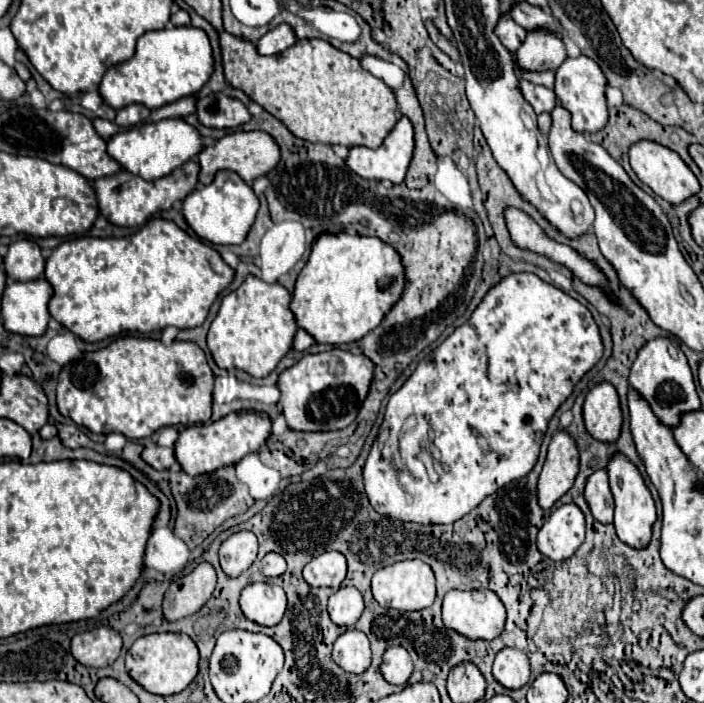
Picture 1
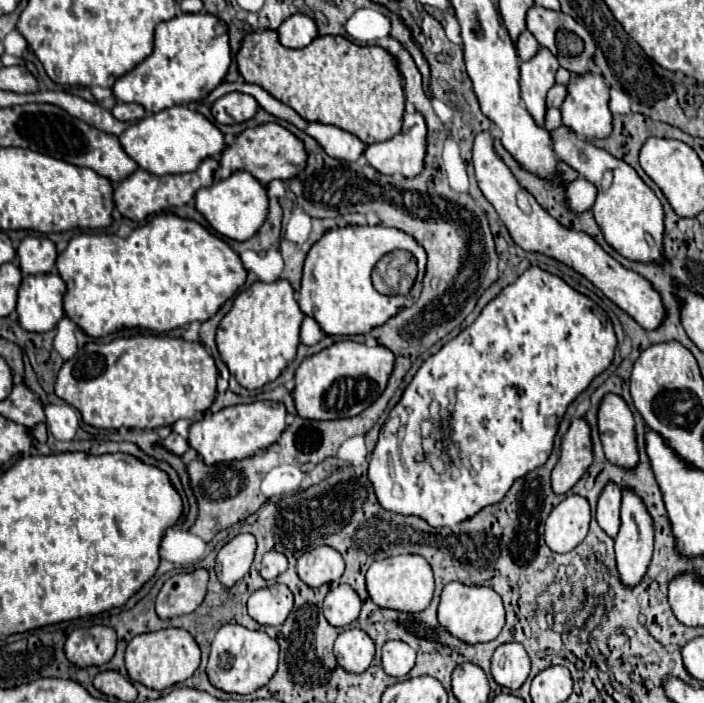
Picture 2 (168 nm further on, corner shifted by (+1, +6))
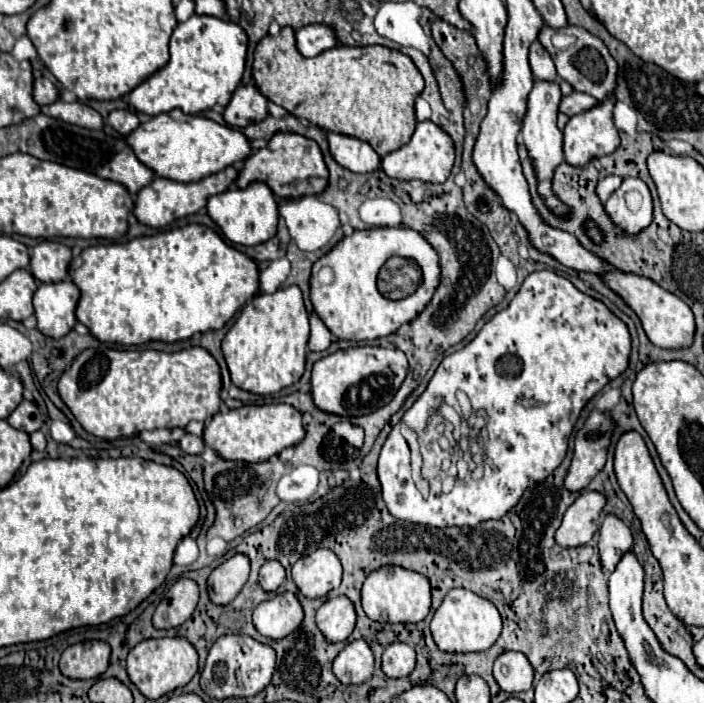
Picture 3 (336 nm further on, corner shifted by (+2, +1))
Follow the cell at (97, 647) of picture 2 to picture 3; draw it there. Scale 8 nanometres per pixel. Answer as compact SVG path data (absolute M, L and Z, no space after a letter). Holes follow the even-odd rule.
M101 640L73 644L63 652L59 660L59 670L63 676L73 680L99 678L109 666L109 654L109 644Z

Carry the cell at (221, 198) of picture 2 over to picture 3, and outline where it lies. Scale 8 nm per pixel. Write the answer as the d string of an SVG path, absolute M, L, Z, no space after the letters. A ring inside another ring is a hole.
M253 182L245 190L235 188L235 190L227 190L223 194L211 196L207 202L207 212L233 244L255 246L255 244L267 242L277 234L277 222L279 222L277 200L271 188L263 182Z

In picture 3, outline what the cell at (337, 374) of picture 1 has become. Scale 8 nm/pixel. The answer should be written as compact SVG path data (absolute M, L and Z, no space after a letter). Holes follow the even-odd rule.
M355 346L337 350L313 364L311 394L315 406L337 416L363 416L389 404L409 372L407 356L397 348ZM371 408L371 410L369 410Z

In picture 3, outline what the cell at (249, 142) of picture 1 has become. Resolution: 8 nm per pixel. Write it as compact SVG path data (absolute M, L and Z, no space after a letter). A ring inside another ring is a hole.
M279 132L269 140L265 148L253 152L245 160L245 166L237 178L237 186L247 188L251 182L265 182L279 198L301 198L301 196L321 194L329 184L327 178L329 170L325 166L323 152L315 140L299 134Z

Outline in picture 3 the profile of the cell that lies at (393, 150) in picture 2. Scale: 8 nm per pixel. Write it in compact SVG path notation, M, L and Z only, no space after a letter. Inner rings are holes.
M431 120L427 122L419 122L415 128L415 134L411 138L409 144L401 146L399 150L387 154L381 160L381 168L385 174L389 174L391 178L397 180L413 180L413 178L421 178L425 182L437 182L443 184L453 168L455 162L455 148L453 148L453 140L451 136L437 124L433 124Z

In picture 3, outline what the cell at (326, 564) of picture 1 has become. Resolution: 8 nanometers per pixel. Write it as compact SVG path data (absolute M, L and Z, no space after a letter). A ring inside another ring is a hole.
M329 548L299 558L293 566L293 582L305 598L323 598L341 584L341 562Z

